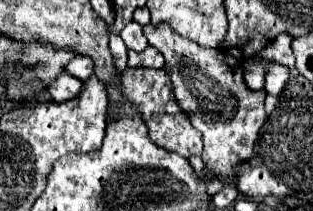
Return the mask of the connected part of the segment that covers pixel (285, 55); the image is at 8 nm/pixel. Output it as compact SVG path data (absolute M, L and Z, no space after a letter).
M279 35L275 37L259 55L267 61L275 61L287 67L295 67L295 59L293 59L293 49L291 49L291 37L289 35Z

